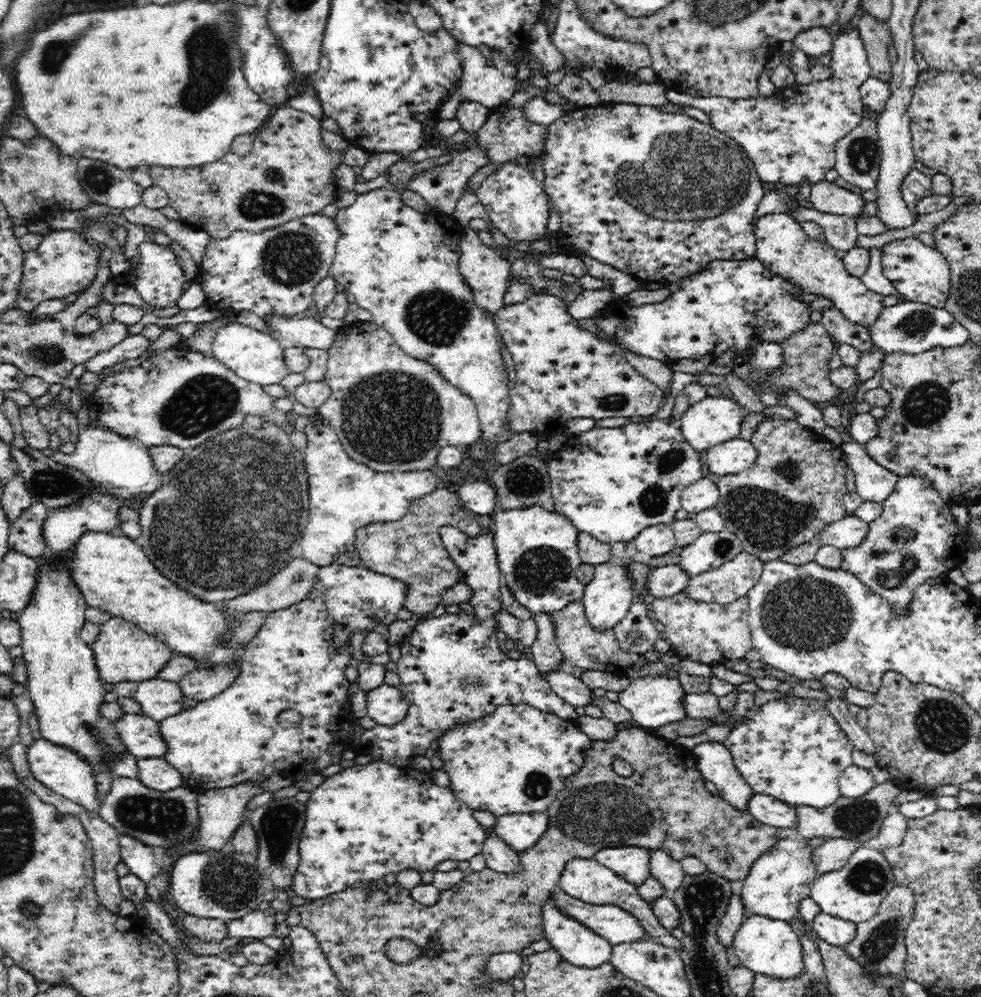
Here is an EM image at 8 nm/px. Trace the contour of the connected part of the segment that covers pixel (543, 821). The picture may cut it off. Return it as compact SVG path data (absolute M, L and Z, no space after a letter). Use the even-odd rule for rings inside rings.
M547 811L500 815L495 819L496 824L490 828L491 832L495 832L500 840L517 853L532 848L546 832L549 822Z

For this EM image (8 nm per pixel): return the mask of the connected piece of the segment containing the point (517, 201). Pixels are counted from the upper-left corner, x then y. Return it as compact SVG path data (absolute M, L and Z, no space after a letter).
M516 159L509 160L490 174L478 188L477 194L488 222L511 241L534 242L551 238L552 234L546 228L550 213L549 197L533 172L516 163Z

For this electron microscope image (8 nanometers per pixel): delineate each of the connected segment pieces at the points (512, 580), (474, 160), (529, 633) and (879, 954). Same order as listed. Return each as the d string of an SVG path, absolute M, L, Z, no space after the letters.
M538 506L512 509L510 511L496 510L492 514L494 526L490 526L496 550L498 550L498 566L502 581L508 585L508 590L522 606L534 613L552 613L583 598L585 586L577 579L576 570L581 565L578 550L578 530L570 519L554 511L545 511Z
M479 145L472 149L467 149L461 152L452 154L452 160L445 165L434 165L432 168L420 172L418 176L412 178L408 182L408 189L422 196L427 204L432 207L433 211L441 212L445 215L454 215L458 200L462 198L467 181L478 171L482 166L490 163L485 150Z
M502 607L495 616L498 620L499 630L507 635L508 641L518 649L527 651L536 640L537 624L533 618L522 620L506 612Z
M895 884L881 902L876 916L872 916L870 920L855 923L856 938L845 945L843 949L850 955L850 958L862 965L866 972L901 978L904 972L904 960L906 960L905 935L914 908L915 896L911 888L902 884Z

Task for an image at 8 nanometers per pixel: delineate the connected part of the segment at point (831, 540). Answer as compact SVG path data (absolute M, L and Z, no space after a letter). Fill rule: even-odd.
M847 514L844 518L823 528L817 540L822 545L832 545L839 549L853 549L866 536L869 526L867 522Z

